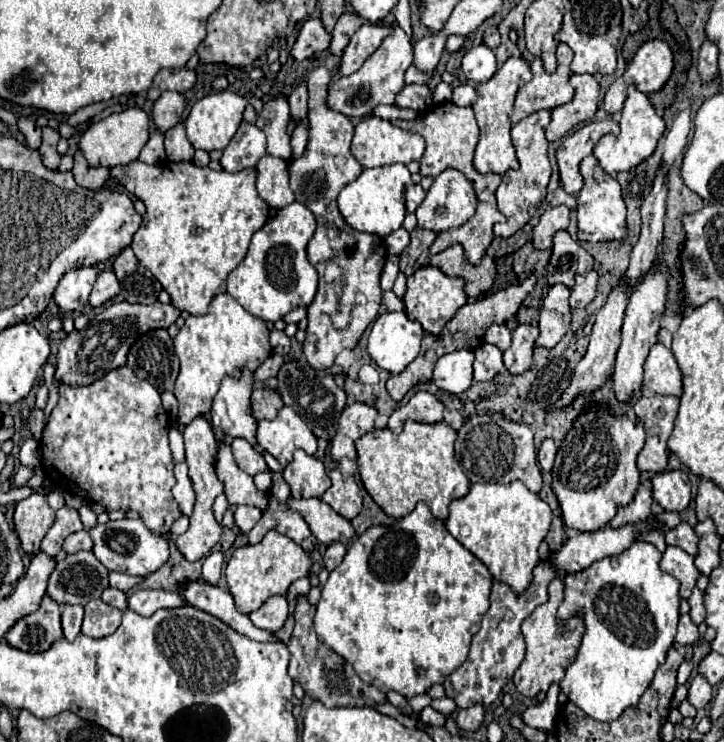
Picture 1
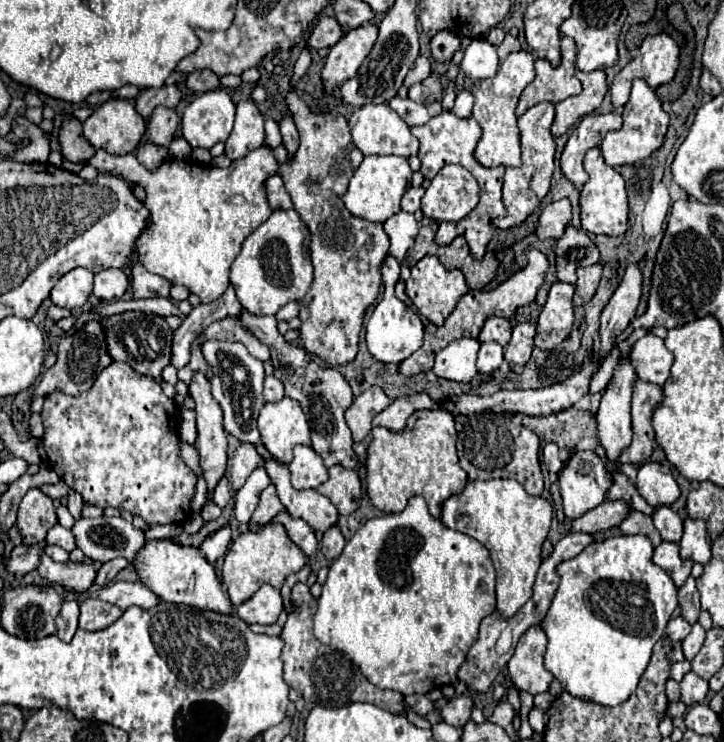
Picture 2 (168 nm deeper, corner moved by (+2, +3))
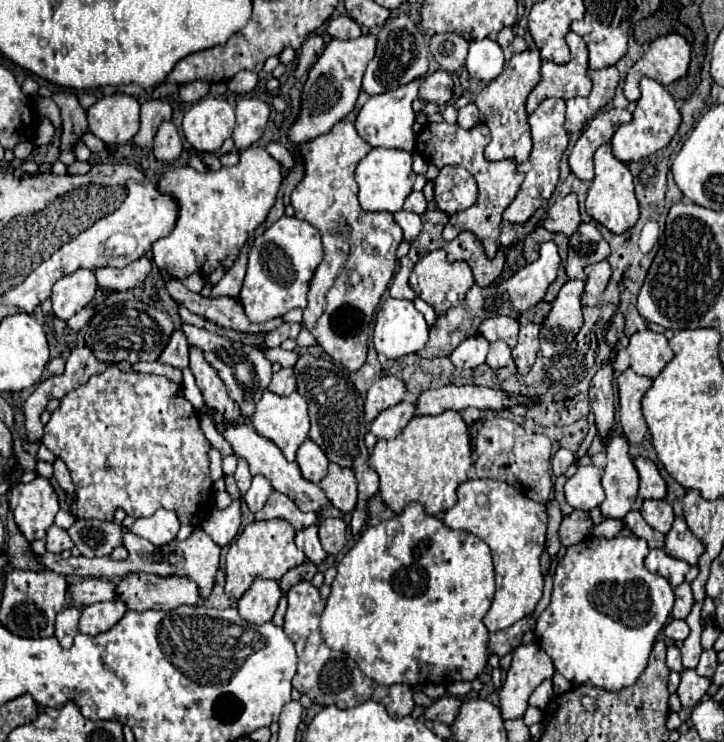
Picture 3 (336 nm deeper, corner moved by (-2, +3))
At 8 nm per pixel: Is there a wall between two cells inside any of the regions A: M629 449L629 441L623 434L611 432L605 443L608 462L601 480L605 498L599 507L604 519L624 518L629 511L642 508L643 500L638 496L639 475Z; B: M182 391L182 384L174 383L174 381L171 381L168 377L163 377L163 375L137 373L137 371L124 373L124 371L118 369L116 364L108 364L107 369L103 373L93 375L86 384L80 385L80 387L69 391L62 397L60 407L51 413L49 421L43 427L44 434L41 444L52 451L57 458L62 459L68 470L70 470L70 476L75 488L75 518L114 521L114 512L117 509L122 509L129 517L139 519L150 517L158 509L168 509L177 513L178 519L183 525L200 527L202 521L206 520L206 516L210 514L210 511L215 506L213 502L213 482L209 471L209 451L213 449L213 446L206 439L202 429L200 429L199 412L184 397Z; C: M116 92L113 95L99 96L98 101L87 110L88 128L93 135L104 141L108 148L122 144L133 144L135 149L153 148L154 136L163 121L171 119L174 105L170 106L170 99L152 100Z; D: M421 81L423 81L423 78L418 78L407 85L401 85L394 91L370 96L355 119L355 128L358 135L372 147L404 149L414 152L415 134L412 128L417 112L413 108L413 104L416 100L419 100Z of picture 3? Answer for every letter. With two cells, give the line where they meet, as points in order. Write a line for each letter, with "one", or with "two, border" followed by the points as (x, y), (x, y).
A: one
B: one
C: two, border (141, 101), (138, 115), (139, 127), (130, 142)
D: one

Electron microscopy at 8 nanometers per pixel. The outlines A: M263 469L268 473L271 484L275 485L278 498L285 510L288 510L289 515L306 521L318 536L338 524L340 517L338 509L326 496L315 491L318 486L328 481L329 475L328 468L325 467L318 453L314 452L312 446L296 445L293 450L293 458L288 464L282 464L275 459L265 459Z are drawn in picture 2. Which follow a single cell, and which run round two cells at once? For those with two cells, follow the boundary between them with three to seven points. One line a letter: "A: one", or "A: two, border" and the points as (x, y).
A: two, border (285, 464), (294, 488), (314, 490)

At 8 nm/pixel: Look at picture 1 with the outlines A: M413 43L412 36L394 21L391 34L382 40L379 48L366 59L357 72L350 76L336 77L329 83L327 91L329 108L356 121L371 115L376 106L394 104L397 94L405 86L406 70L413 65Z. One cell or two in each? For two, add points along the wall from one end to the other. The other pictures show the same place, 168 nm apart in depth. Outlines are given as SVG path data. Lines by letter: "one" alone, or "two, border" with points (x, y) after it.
A: one

